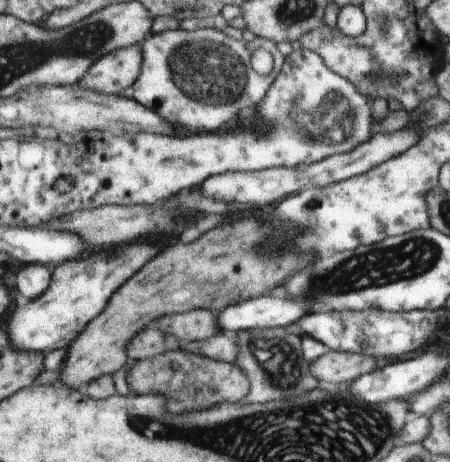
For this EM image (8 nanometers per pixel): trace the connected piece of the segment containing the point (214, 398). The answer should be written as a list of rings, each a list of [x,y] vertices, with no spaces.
[[[184,350],[140,359],[136,366],[128,371],[127,383],[131,390],[139,395],[166,395],[167,408],[171,413],[199,411],[222,402],[243,402],[249,393],[248,377],[236,363],[209,359]]]

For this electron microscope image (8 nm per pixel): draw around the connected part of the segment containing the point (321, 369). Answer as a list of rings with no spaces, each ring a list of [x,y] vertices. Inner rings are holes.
[[[329,349],[320,358],[311,362],[309,369],[316,380],[337,386],[372,372],[381,364],[370,355]]]

